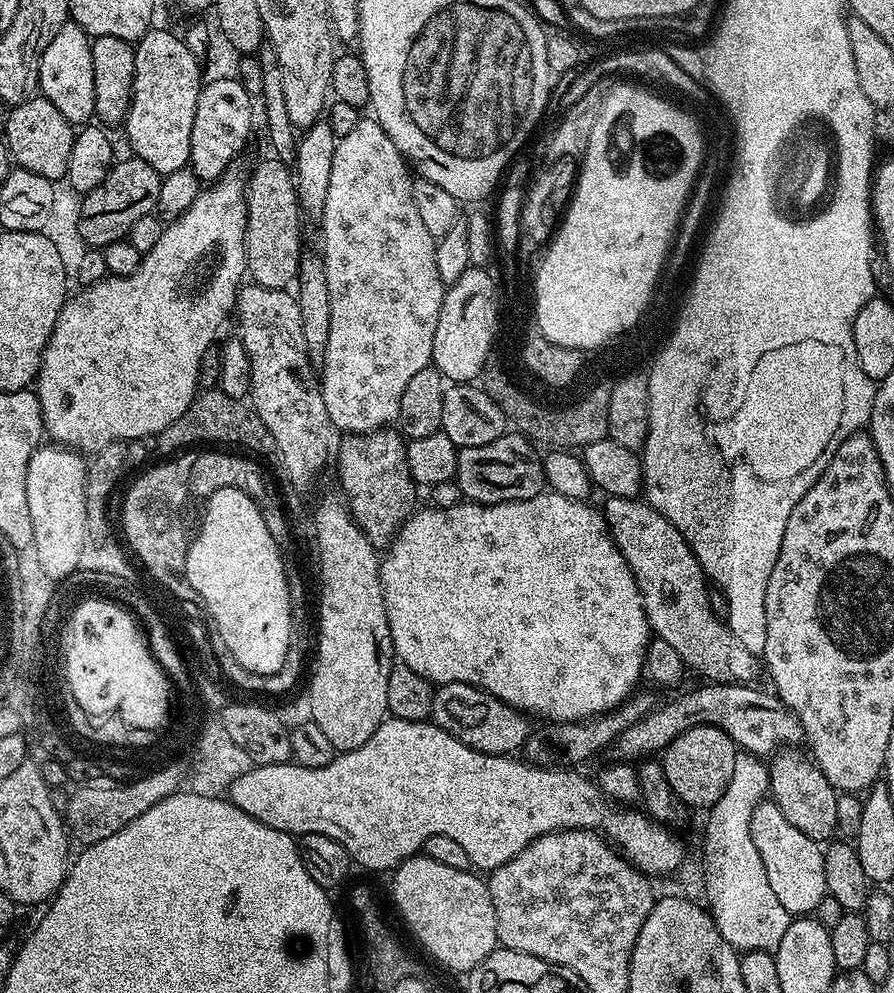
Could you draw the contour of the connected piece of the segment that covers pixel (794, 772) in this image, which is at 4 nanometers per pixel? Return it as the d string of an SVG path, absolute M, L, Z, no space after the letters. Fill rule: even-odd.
M796 746L781 747L771 757L768 764L768 787L771 799L775 800L778 810L782 810L784 815L783 823L785 825L789 824L789 826L787 825L789 829L797 828L795 831L799 835L807 836L813 842L819 842L819 840L824 839L824 841L827 841L832 838L827 838L827 836L837 835L838 832L836 827L836 819L838 818L837 789L832 787L832 784L826 778L826 774L822 774L822 770L818 767L815 760L809 758L803 751L800 753L798 749L792 747Z

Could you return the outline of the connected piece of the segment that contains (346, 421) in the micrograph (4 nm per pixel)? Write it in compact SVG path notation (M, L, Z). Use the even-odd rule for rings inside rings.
M362 118L347 134L336 141L334 152L334 166L330 168L330 186L326 193L326 206L322 223L324 223L324 268L326 280L329 282L330 294L330 334L326 343L326 352L322 361L322 375L320 376L320 389L324 394L326 411L330 413L330 422L344 434L364 436L368 432L379 432L395 425L400 420L400 407L402 406L402 394L410 383L410 378L418 374L418 370L429 367L432 364L432 351L434 350L434 332L438 330L438 318L442 310L442 302L446 285L438 274L438 262L436 261L437 237L426 230L418 209L414 207L414 194L412 193L413 173L404 156L394 146L394 142L382 130L382 126L374 118Z

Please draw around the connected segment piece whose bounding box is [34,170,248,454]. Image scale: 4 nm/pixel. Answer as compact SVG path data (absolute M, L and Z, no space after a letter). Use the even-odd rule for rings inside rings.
M229 170L220 179L201 187L198 198L194 198L194 206L190 206L186 214L182 214L165 227L162 238L158 238L158 242L154 242L152 249L141 255L140 265L138 270L134 270L134 274L109 275L97 284L81 287L77 296L76 293L69 295L58 314L58 322L54 322L54 330L50 334L47 346L44 347L44 353L40 359L40 370L36 373L34 381L34 391L42 406L44 430L49 441L81 454L94 454L98 449L120 438L152 436L155 429L163 428L164 424L173 421L173 417L180 415L180 412L184 410L184 405L188 403L193 381L200 381L200 363L206 350L217 343L216 331L223 326L224 319L228 315L230 317L233 315L236 295L240 292L242 281L246 276L244 235L247 221L248 198L245 177L243 175L240 177L236 170Z

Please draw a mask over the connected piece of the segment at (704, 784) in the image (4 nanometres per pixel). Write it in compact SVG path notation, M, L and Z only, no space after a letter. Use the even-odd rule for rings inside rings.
M709 724L694 726L686 730L674 742L670 742L662 756L666 782L678 794L678 798L689 809L707 810L722 798L726 786L730 782L730 774L734 770L734 758L737 754L735 742L720 728Z

